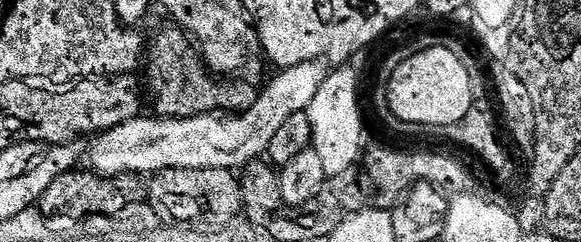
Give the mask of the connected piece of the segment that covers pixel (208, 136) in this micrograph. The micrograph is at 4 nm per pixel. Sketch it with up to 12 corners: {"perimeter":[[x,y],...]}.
{"perimeter":[[316,62],[238,113],[142,116],[100,138],[109,170],[235,171],[308,110]]}

